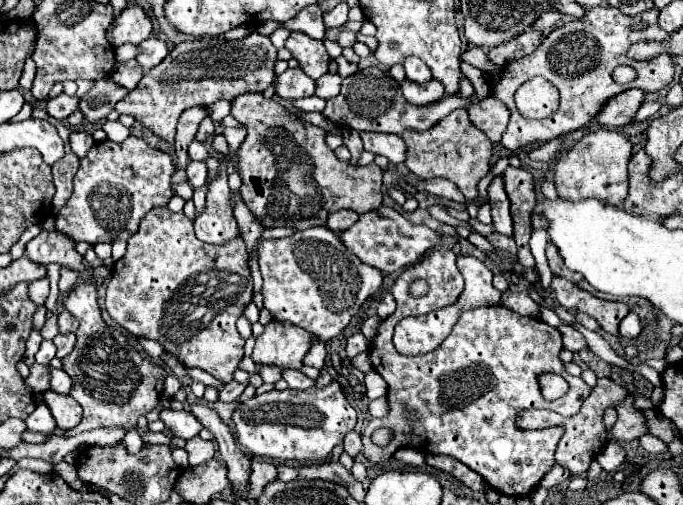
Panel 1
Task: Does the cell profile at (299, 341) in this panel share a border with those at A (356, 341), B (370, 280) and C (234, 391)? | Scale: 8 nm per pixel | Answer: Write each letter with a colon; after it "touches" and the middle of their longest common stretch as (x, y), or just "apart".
A: apart
B: touches (295, 325)
C: apart

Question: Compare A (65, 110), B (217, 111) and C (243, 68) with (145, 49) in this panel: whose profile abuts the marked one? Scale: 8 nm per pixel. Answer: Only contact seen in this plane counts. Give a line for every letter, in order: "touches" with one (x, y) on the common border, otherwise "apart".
A: apart
B: apart
C: touches (158, 63)

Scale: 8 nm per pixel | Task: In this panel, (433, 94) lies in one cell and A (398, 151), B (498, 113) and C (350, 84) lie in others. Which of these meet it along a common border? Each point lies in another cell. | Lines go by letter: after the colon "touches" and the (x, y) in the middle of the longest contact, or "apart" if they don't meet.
A: apart
B: apart
C: touches (415, 103)

